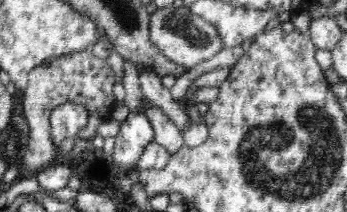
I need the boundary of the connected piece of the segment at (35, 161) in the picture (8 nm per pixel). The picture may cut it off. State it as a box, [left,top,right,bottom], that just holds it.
[20,49,117,179]

